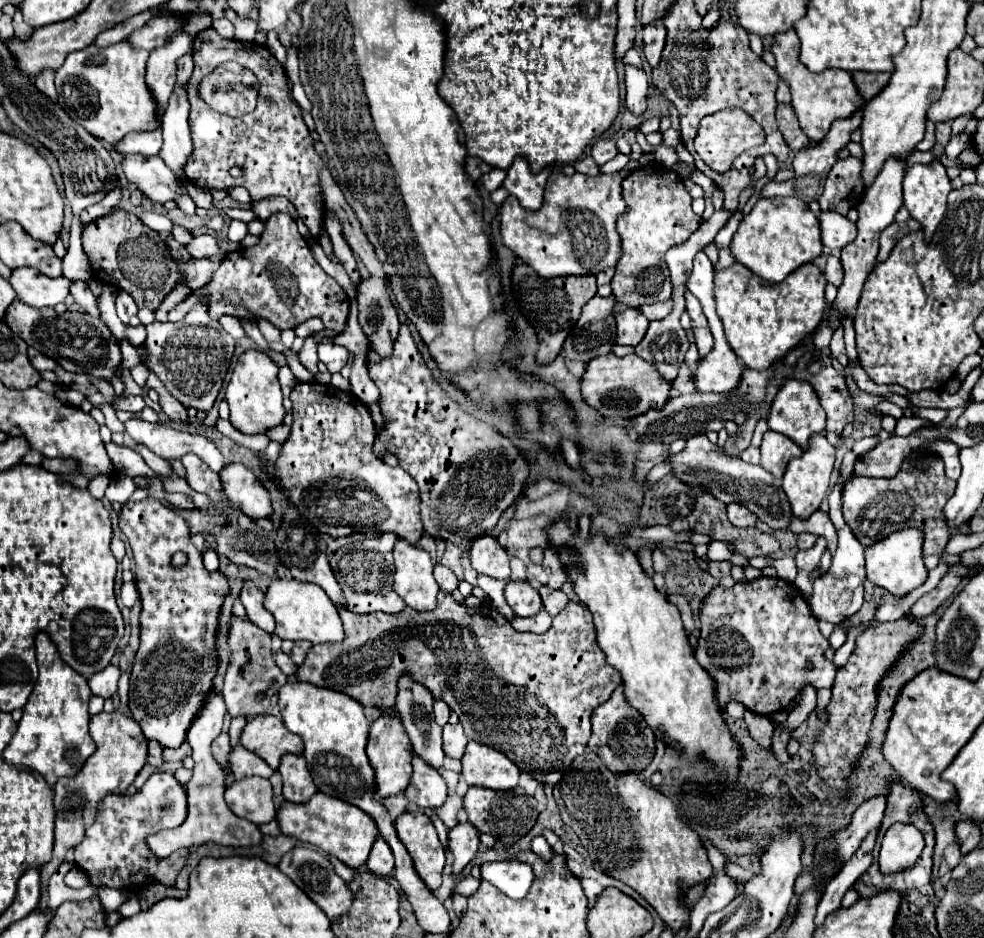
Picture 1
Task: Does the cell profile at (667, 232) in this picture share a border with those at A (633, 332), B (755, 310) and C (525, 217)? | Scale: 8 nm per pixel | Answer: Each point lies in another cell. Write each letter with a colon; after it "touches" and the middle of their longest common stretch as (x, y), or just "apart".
A: touches (630, 307)
B: apart
C: touches (616, 220)

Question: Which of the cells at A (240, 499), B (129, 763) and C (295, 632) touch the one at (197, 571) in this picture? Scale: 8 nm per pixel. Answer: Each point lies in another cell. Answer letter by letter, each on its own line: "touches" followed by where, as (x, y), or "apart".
A: apart
B: touches (138, 724)
C: apart

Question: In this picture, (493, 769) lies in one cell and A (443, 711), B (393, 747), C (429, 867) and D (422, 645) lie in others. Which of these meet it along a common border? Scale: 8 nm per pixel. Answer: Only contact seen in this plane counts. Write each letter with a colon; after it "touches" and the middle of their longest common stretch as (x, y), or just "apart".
A: apart
B: apart
C: apart
D: touches (499, 752)

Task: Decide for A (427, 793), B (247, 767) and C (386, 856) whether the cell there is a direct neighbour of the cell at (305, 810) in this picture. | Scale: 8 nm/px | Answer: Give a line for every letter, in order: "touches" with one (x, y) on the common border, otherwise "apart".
A: apart
B: apart
C: touches (369, 851)

